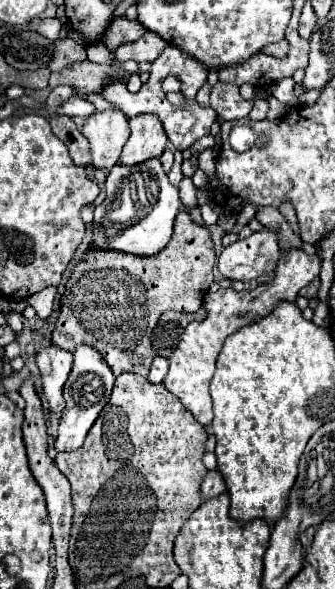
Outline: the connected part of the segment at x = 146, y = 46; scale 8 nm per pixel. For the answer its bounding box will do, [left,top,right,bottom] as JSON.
[116,32,168,62]

